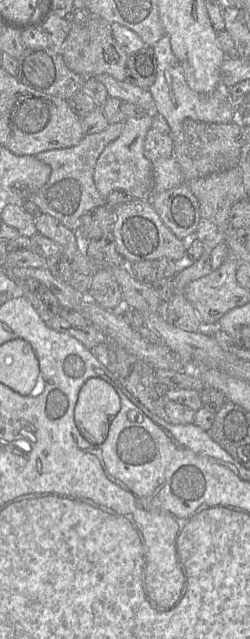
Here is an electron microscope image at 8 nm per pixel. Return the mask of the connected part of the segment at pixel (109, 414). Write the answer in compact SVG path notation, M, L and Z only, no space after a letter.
M98 377L89 378L80 389L74 409L80 436L89 442L89 430L93 433L100 422L113 426L120 407L120 397L111 384Z

